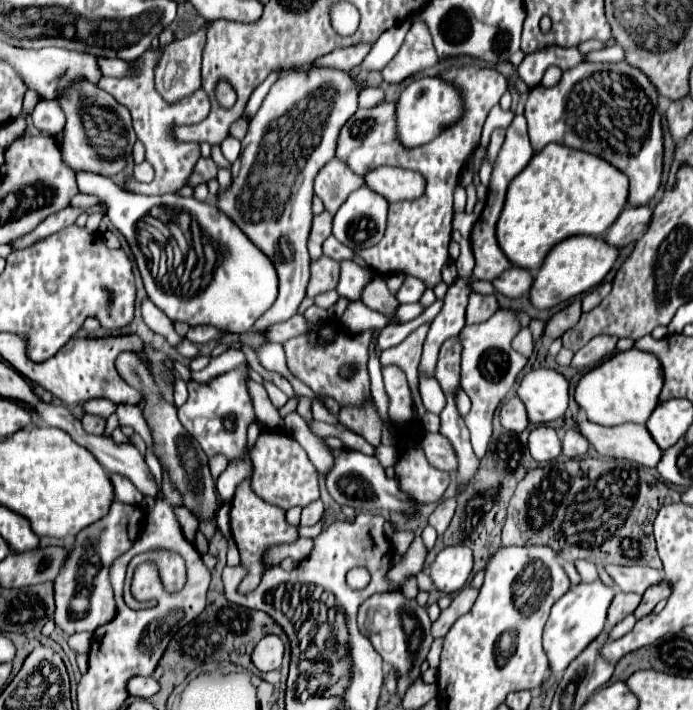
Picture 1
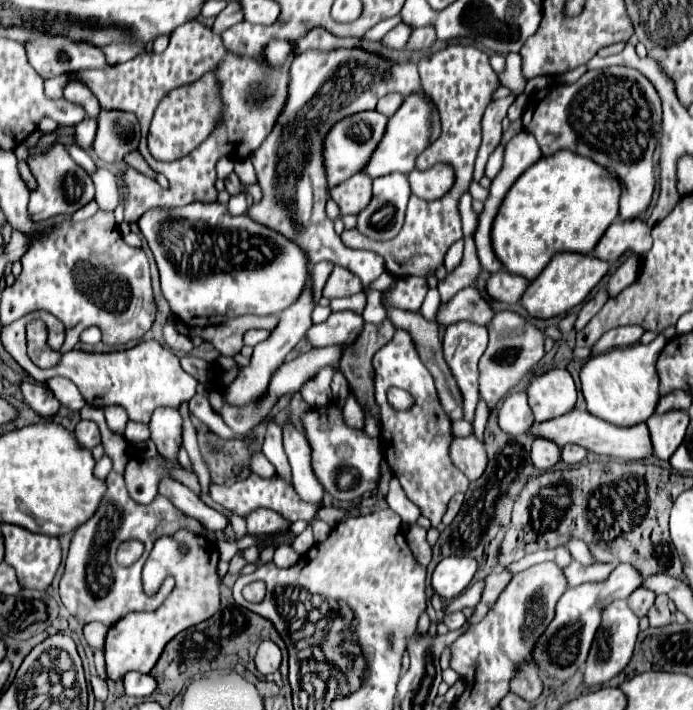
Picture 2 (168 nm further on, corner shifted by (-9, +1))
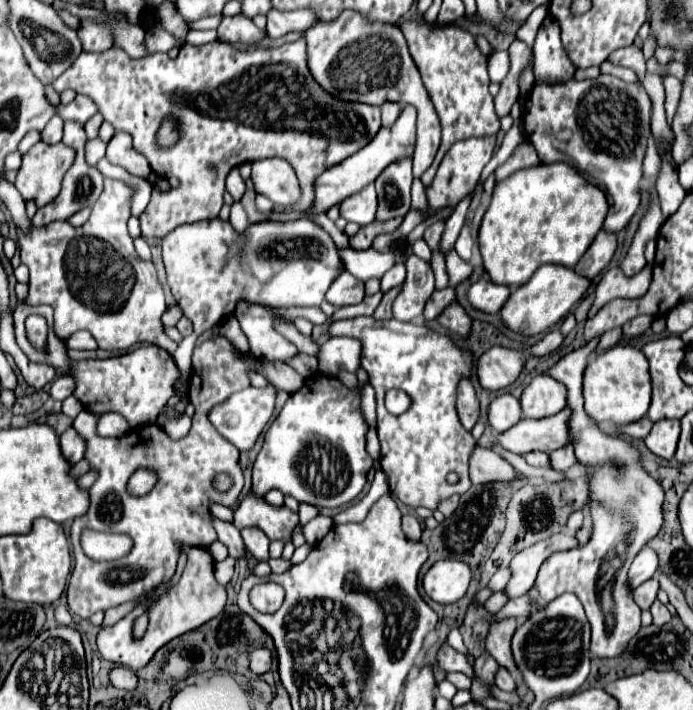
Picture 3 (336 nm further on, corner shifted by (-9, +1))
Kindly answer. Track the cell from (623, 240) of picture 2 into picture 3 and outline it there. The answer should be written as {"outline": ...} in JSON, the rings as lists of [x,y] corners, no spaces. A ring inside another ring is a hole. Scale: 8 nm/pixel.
{"outline":[[[601,230],[573,270],[579,276],[593,280],[609,264],[609,260],[615,254],[615,248],[617,248],[617,236]]]}

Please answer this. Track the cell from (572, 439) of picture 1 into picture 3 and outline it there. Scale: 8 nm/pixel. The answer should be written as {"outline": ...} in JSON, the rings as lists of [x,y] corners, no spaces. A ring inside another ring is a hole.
{"outline":[[[565,444],[563,448],[553,450],[553,452],[549,454],[549,460],[551,460],[551,466],[553,466],[555,470],[561,470],[561,472],[569,470],[569,468],[577,462],[575,456],[573,456],[573,446],[571,446],[571,444]]]}

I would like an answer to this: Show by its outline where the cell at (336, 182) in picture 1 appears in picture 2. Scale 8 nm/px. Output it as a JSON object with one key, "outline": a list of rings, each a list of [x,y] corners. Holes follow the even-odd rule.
{"outline":[[[359,172],[341,184],[331,188],[331,198],[337,202],[341,214],[361,212],[365,204],[371,200],[371,178],[365,172]]]}

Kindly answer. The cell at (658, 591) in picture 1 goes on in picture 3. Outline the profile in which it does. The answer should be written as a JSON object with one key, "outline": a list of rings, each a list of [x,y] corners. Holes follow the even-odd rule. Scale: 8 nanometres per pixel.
{"outline":[[[655,600],[655,604],[651,606],[651,612],[653,612],[653,624],[655,626],[663,626],[663,624],[667,624],[671,620],[671,612],[659,600]]]}

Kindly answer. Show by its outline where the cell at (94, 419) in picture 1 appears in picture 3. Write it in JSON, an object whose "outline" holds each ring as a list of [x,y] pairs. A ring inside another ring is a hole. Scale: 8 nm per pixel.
{"outline":[[[67,428],[59,436],[59,444],[61,444],[61,454],[71,464],[77,464],[83,458],[83,454],[85,454],[85,444],[83,444],[81,436],[77,436],[77,432],[73,432],[73,428]]]}

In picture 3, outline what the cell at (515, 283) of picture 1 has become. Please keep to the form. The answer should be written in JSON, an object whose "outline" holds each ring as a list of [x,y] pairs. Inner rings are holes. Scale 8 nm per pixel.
{"outline":[[[481,278],[479,282],[471,284],[467,300],[475,310],[481,310],[485,314],[497,314],[503,308],[509,294],[509,288],[501,288],[493,284],[489,278]]]}

